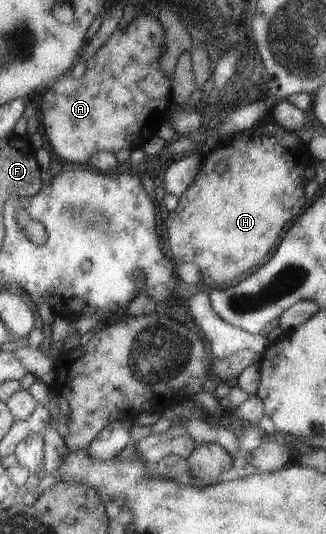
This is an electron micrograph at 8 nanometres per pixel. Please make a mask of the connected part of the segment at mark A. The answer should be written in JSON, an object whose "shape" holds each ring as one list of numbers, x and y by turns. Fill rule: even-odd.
{"shape":[[144,16,129,23,123,30,116,29,104,46,88,62,86,74,80,80,64,76,50,92,42,98,40,124,48,136,52,152,59,158,76,164,86,164,100,151,120,152,125,148,141,148,144,142,155,136,160,126,167,122,173,107,172,75,160,73,164,28,154,16]]}

